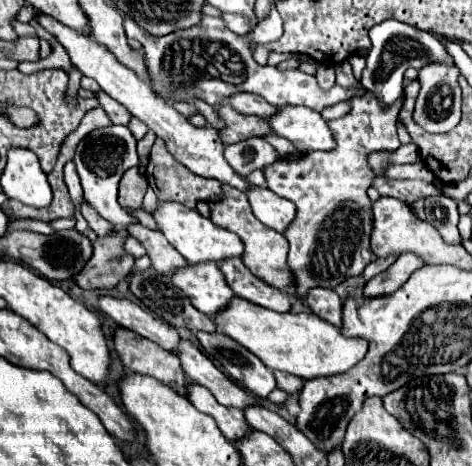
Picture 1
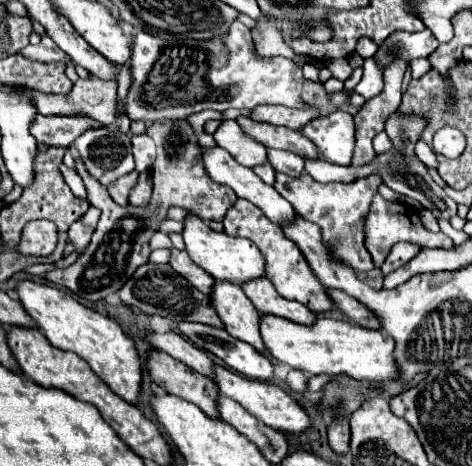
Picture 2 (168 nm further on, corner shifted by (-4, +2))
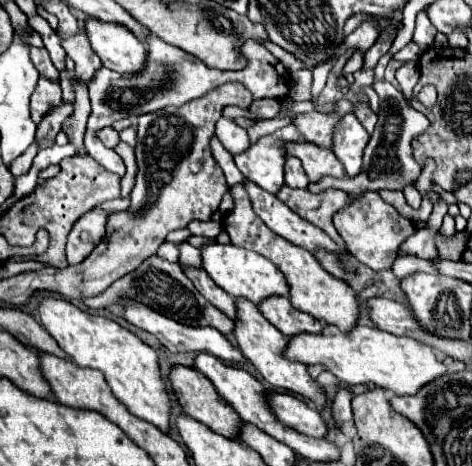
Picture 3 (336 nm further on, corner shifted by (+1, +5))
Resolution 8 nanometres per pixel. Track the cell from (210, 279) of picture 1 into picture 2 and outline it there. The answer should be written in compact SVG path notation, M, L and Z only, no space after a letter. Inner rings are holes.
M214 281L210 289L210 305L214 307L214 311L224 323L224 329L232 337L238 337L240 341L254 345L260 353L270 357L262 345L258 331L260 313L244 295L240 285L232 285L230 281Z

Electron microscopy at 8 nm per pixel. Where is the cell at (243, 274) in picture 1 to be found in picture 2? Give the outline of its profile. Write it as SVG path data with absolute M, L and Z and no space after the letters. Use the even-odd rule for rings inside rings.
M256 277L248 283L244 283L242 291L248 295L248 299L254 303L254 307L260 313L280 315L280 317L286 317L286 319L302 323L302 325L314 323L314 315L308 307L300 305L298 301L284 299L266 277Z

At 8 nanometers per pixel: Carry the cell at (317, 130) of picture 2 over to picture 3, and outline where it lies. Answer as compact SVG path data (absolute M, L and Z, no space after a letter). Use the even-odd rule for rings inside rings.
M355 114L343 116L335 128L335 156L343 162L347 176L357 176L363 164L363 150L369 142L369 132L359 124Z

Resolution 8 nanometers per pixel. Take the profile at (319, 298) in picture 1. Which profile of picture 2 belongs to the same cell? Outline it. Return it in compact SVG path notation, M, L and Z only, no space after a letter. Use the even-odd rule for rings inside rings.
M328 289L326 293L332 299L334 307L340 309L348 317L348 321L352 321L352 323L356 323L360 327L366 327L366 329L378 329L380 327L376 317L368 309L364 309L364 305L360 305L356 299L348 297L346 293L342 293L338 289Z

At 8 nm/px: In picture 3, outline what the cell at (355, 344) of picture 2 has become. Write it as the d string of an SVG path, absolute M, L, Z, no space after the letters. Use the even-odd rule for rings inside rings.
M325 324L323 334L301 334L301 336L291 338L285 354L287 354L287 358L301 360L307 366L309 364L323 364L343 384L349 384L349 386L353 386L353 384L375 384L375 386L387 388L387 390L401 394L401 396L417 394L425 384L447 374L447 366L437 360L435 350L431 346L427 346L419 340L413 340L409 336L395 336L395 334L383 332L379 328L369 328L369 326L355 326L351 332L341 332L337 326Z

